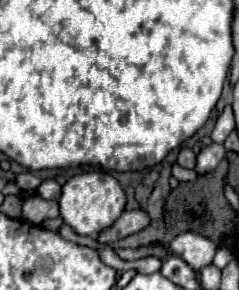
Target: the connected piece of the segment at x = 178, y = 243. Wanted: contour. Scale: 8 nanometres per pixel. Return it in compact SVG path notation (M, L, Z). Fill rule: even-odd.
M185 232L185 234L179 234L177 238L173 238L169 242L167 250L183 256L183 260L191 268L201 270L213 262L217 244L213 240L207 240L207 236L199 236L195 232Z

